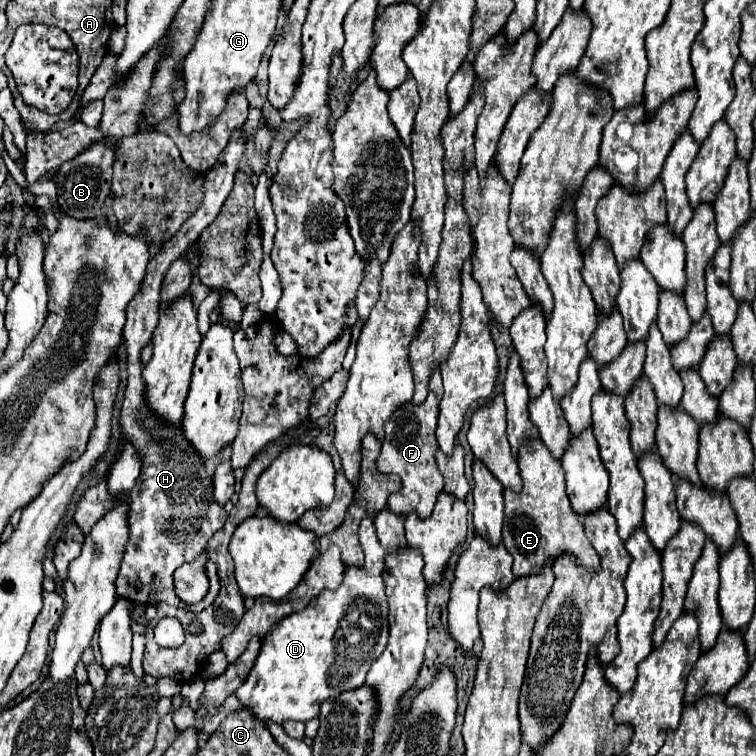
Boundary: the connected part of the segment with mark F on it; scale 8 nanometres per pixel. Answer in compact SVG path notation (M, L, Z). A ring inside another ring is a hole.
M438 369L432 373L428 387L430 387L430 391L422 405L406 403L386 421L386 425L384 425L386 437L382 441L382 451L376 461L378 471L394 473L402 479L402 489L398 493L390 495L390 499L388 499L388 509L396 515L416 513L418 519L430 517L436 497L440 495L440 491L444 487L442 475L436 467L436 459L434 459L434 453L438 451L436 435L434 435L436 415L438 415L438 403L442 399L442 379L440 379Z

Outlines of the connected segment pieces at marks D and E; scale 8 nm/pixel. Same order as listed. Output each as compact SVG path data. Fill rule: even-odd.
M362 519L358 529L360 545L364 549L366 563L364 567L346 567L344 571L344 583L336 591L322 591L316 599L308 603L306 609L300 613L288 615L282 619L270 637L262 643L260 655L248 675L248 679L242 683L242 687L236 691L238 701L244 709L248 709L254 719L260 723L286 723L286 721L310 721L320 715L320 705L326 699L334 699L336 695L344 691L352 691L362 687L364 677L378 659L378 655L384 651L388 643L388 601L384 593L384 579L382 579L382 567L384 567L384 549L378 543L374 521Z
M530 441L526 447L520 449L518 465L524 487L520 493L504 491L506 507L504 507L504 529L502 529L502 543L508 549L508 553L514 557L514 565L512 565L514 575L524 577L524 575L540 573L544 571L546 561L550 559L554 561L562 553L574 555L580 567L598 571L600 557L586 539L584 525L570 507L570 501L566 497L564 471L560 463L552 459L550 451L544 447L542 441Z

